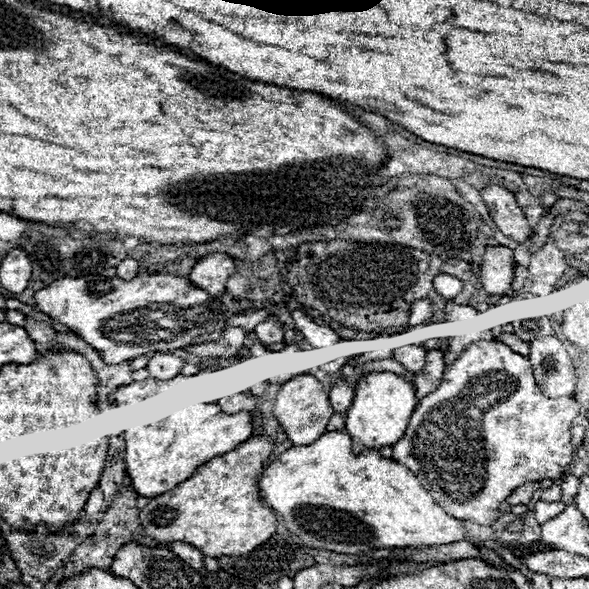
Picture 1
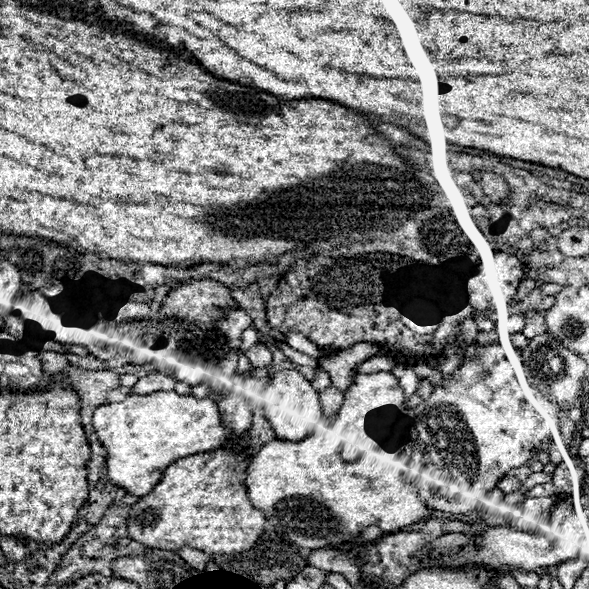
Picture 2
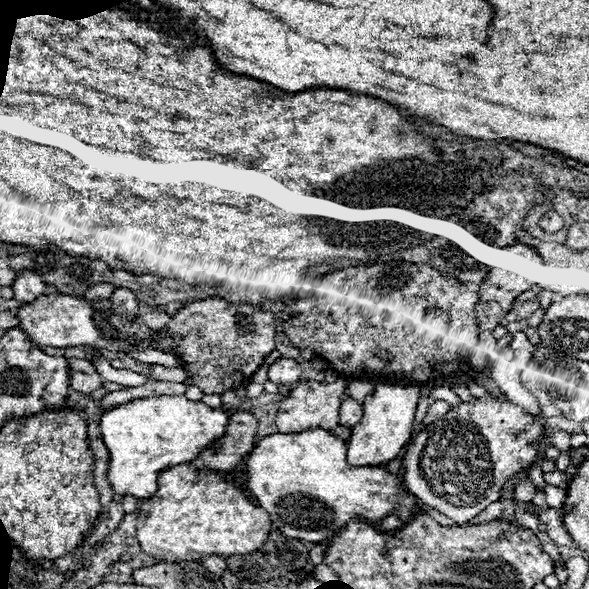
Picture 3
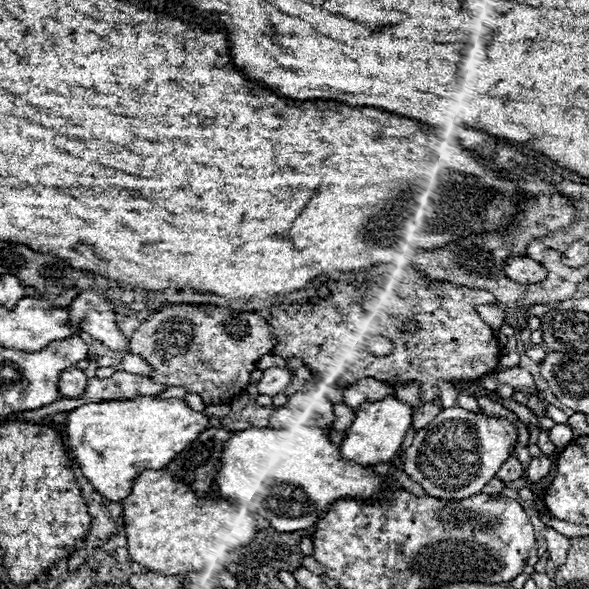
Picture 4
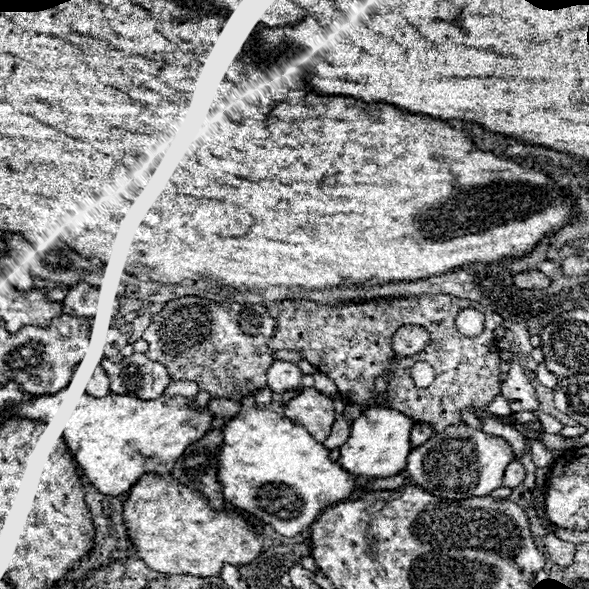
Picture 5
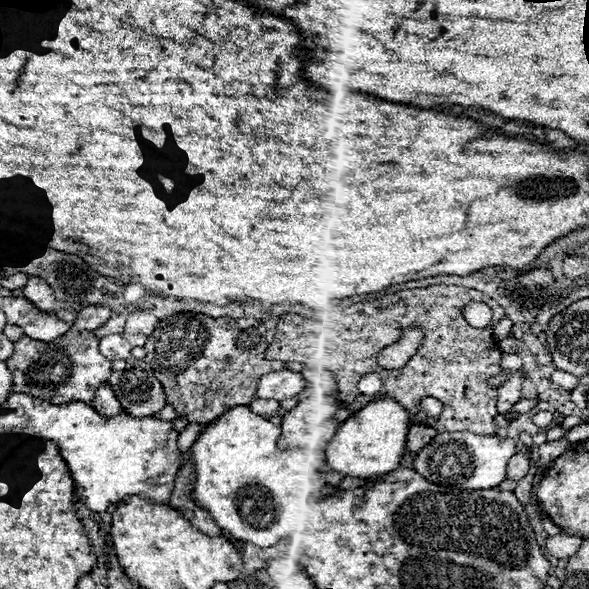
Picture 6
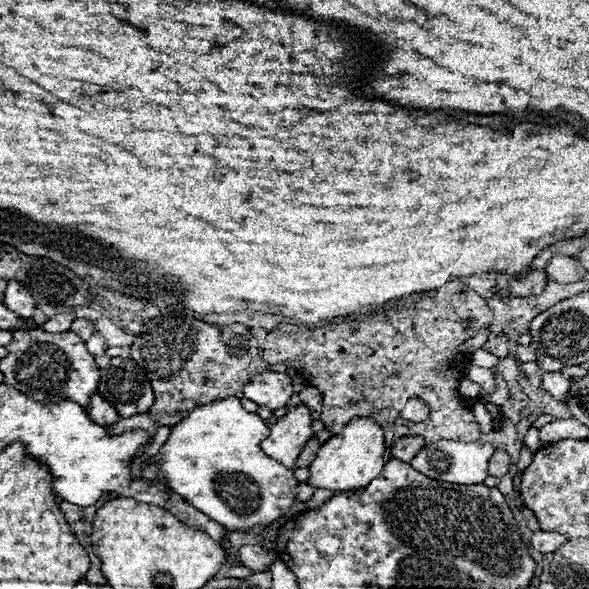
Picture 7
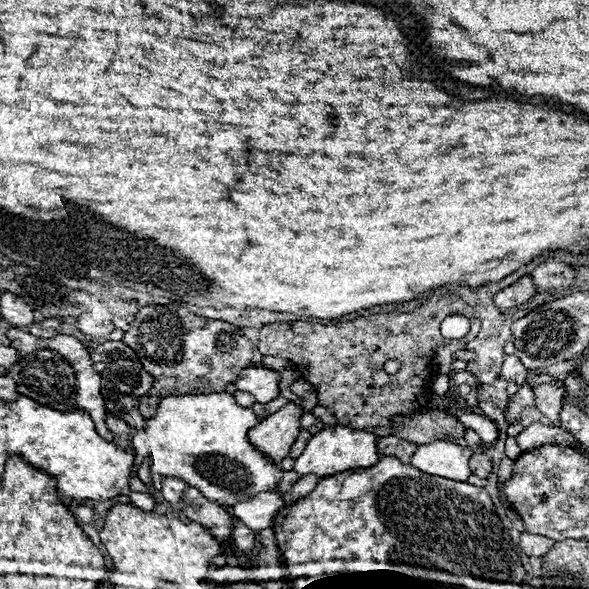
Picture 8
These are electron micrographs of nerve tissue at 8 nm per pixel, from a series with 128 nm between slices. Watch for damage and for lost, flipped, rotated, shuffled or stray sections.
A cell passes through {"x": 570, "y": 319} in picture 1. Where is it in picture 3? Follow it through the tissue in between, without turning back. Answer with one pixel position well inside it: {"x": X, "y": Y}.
{"x": 584, "y": 326}

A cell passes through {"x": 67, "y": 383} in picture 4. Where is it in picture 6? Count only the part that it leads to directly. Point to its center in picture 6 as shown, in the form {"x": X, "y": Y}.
{"x": 105, "y": 403}

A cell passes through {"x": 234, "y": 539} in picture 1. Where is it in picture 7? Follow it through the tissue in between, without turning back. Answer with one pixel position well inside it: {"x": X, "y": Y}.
{"x": 140, "y": 546}

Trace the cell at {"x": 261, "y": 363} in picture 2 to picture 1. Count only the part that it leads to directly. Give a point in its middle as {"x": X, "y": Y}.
{"x": 270, "y": 333}

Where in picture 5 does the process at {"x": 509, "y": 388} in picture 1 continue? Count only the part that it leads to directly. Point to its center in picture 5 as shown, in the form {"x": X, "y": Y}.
{"x": 459, "y": 464}

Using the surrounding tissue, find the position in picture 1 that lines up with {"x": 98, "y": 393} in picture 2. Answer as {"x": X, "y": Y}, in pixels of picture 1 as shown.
{"x": 102, "y": 377}

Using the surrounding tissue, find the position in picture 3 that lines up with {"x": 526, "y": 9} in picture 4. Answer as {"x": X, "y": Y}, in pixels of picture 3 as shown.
{"x": 514, "y": 9}

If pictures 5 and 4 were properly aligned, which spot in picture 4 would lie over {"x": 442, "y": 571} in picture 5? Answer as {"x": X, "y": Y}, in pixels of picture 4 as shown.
{"x": 436, "y": 563}

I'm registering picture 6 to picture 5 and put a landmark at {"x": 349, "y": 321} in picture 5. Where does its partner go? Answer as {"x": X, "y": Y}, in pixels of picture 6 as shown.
{"x": 352, "y": 313}

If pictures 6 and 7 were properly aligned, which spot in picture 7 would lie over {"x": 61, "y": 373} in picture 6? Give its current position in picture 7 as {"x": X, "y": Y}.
{"x": 46, "y": 371}

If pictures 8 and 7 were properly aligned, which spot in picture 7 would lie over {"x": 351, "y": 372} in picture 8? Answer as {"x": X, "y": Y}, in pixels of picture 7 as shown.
{"x": 353, "y": 382}

